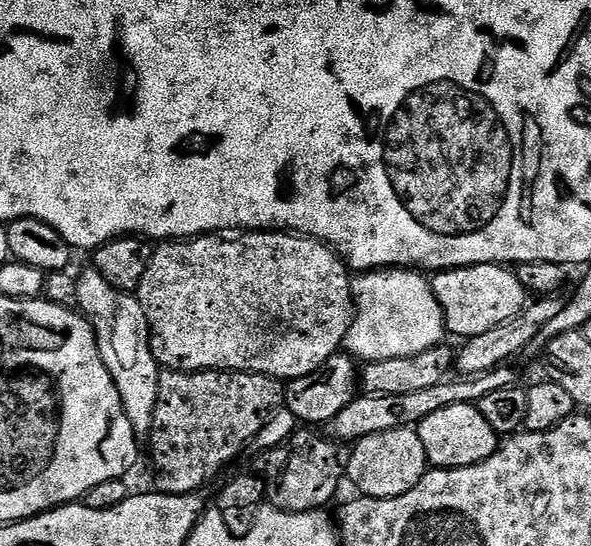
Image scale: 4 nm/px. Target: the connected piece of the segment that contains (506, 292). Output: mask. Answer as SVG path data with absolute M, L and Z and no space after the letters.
M476 263L472 267L454 267L451 271L439 272L431 280L432 292L444 314L444 326L449 332L461 335L467 341L510 321L524 310L530 296L524 290L522 281L518 281L515 270L498 263Z

